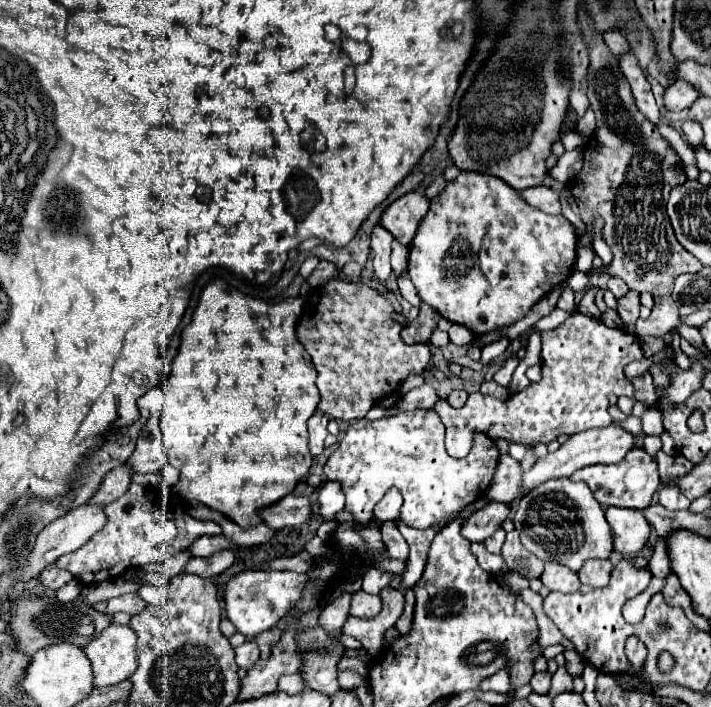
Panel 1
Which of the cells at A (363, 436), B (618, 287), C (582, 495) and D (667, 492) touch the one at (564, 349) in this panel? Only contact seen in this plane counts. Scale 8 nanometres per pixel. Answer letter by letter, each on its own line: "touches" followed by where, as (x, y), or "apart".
A: touches (471, 437)
B: apart
C: apart
D: apart

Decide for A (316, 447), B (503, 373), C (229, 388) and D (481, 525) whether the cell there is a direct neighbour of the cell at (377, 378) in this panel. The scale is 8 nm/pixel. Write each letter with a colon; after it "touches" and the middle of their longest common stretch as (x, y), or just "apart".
A: touches (324, 413)
B: apart
C: touches (308, 355)
D: apart

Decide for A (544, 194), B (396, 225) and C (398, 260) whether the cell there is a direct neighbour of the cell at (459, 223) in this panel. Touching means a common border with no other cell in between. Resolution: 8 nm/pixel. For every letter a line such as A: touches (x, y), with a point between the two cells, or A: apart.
A: touches (537, 207)
B: touches (419, 222)
C: touches (408, 257)

